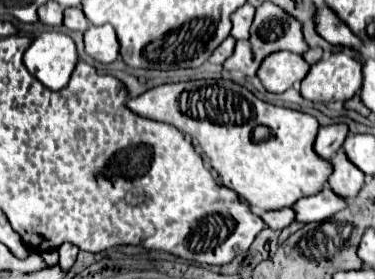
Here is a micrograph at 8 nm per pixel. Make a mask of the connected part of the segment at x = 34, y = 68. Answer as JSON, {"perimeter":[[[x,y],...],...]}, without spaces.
{"perimeter":[[[41,33],[33,39],[23,57],[31,75],[47,89],[59,91],[67,87],[71,73],[79,61],[75,41],[65,33]]]}

